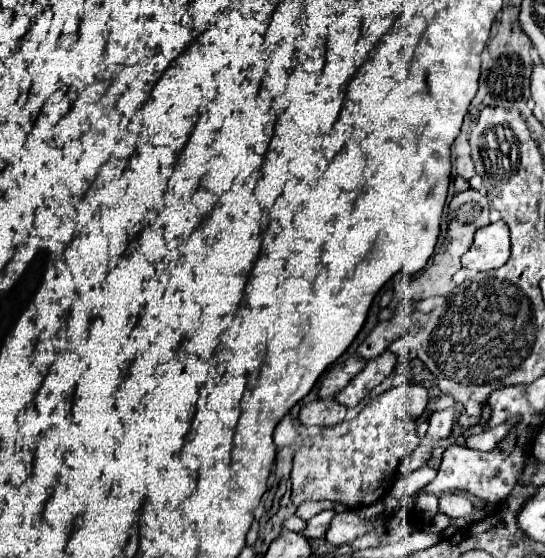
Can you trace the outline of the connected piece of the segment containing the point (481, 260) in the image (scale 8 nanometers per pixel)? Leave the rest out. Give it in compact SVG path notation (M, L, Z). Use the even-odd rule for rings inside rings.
M498 220L488 224L474 234L472 248L462 256L462 266L472 270L492 270L500 268L510 256L510 236L508 226Z

